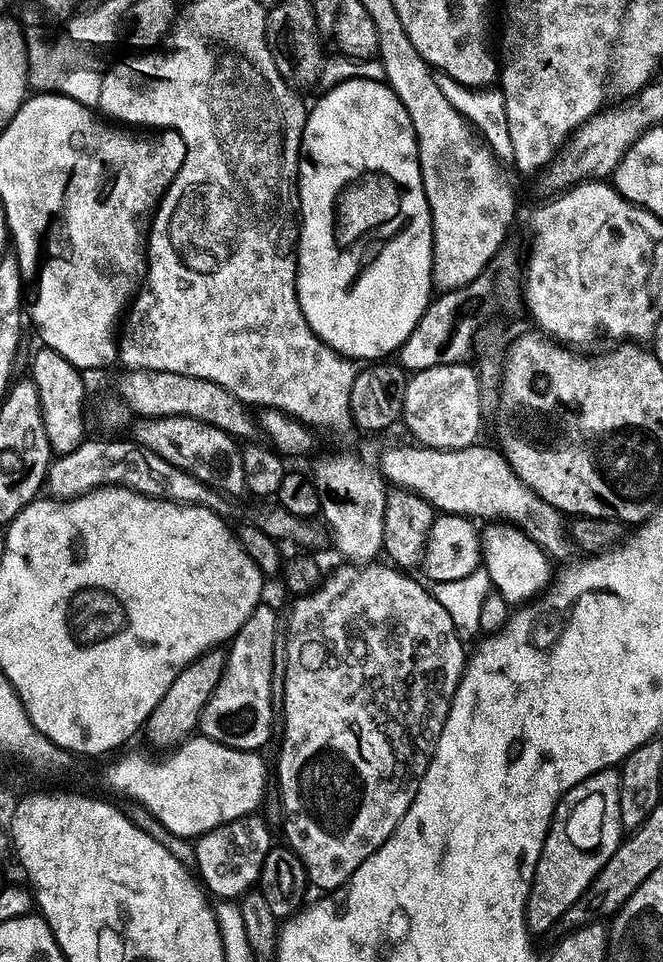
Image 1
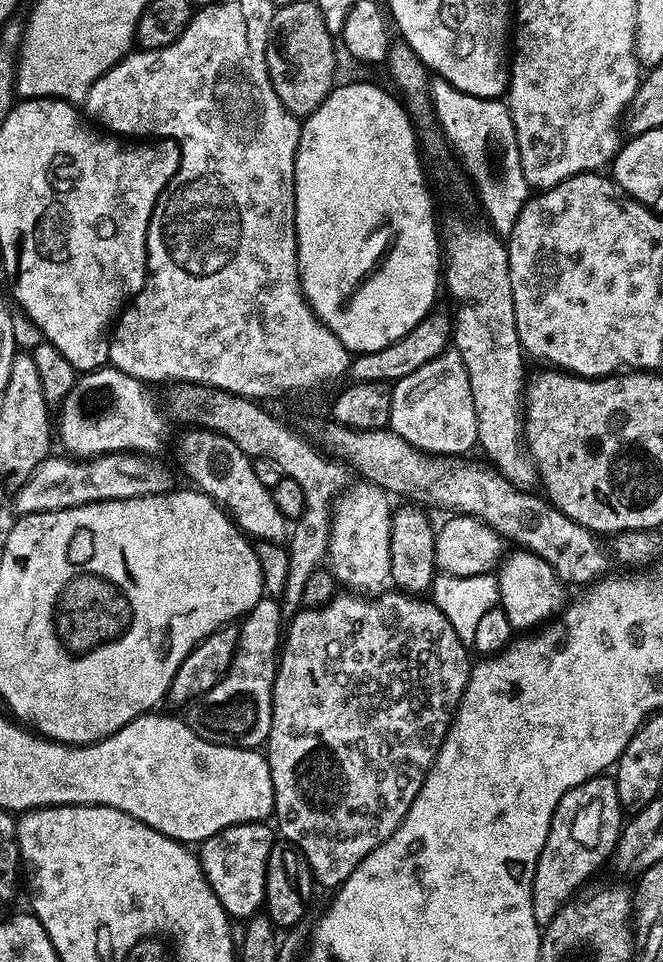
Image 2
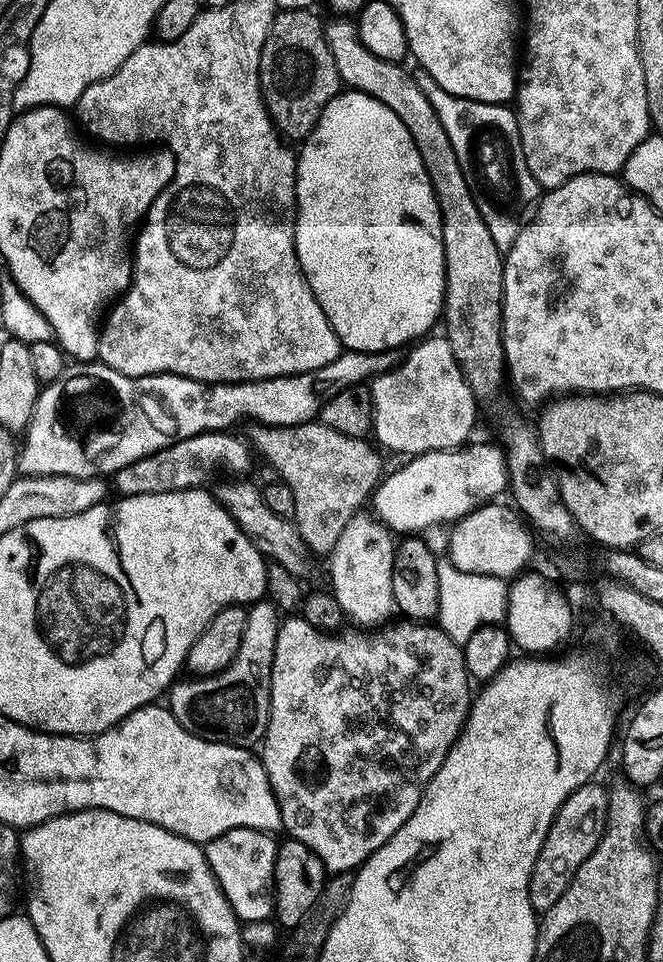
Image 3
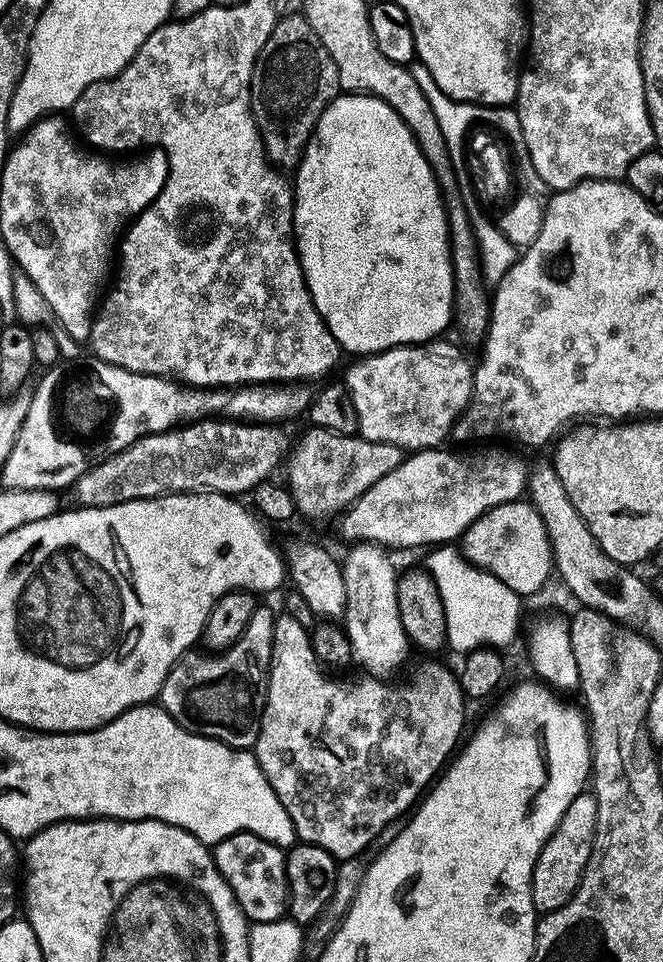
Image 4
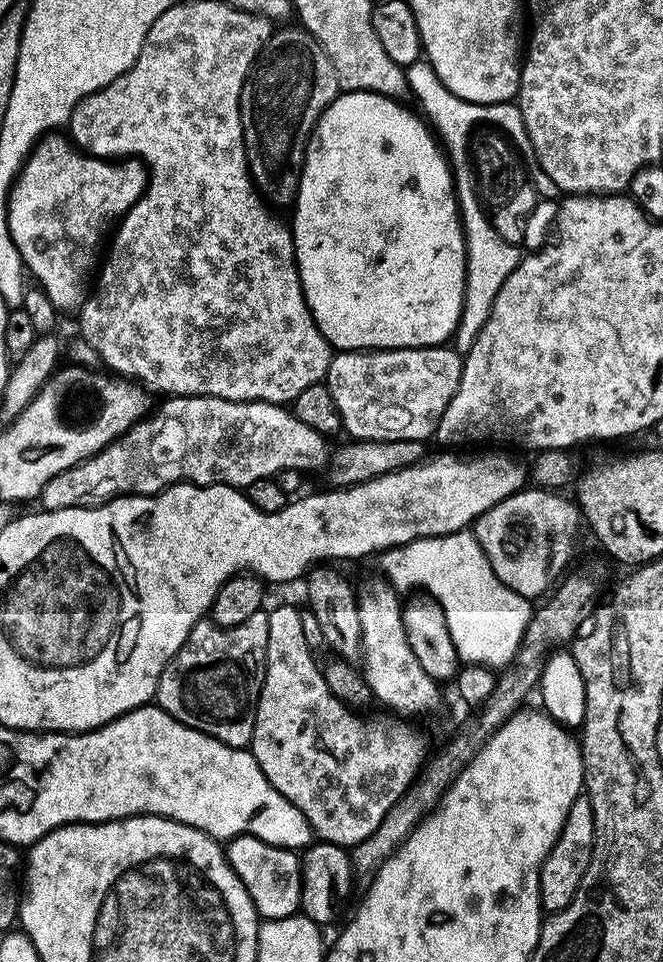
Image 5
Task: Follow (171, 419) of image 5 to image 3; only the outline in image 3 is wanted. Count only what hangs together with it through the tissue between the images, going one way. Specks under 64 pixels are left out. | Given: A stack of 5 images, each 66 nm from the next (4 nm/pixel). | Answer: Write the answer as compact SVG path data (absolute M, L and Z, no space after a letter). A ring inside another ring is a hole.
M231 431L204 432L186 442L178 442L153 456L142 458L130 467L115 473L116 488L121 497L170 494L203 489L219 472L229 472L229 477L244 478L252 468L253 449L247 439L234 436Z

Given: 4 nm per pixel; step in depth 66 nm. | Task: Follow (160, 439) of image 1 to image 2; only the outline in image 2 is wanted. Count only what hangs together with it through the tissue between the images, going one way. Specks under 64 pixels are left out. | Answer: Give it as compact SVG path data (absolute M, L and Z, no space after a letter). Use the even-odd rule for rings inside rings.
M188 430L180 440L180 464L195 487L232 518L232 523L253 541L283 545L290 536L290 522L278 510L267 488L255 473L255 463L229 438L203 430Z

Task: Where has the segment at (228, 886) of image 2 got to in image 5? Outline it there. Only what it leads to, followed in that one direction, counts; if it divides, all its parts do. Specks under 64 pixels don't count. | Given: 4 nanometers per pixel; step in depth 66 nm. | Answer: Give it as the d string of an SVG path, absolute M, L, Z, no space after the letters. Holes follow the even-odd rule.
M238 836L227 845L228 864L250 894L261 921L285 920L301 911L304 865L293 849L279 848L253 836Z

